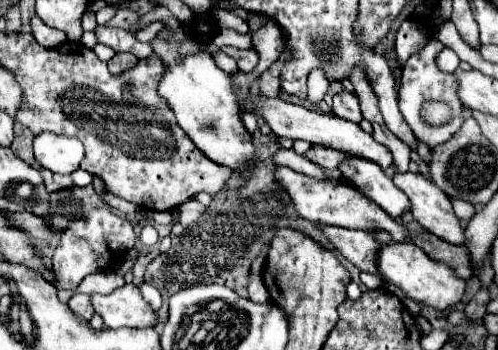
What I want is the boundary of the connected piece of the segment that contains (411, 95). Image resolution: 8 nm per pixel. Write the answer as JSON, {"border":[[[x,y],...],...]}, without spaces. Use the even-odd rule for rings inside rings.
{"border":[[[433,41],[433,45],[425,47],[423,53],[415,55],[415,57],[409,57],[407,65],[405,65],[405,71],[403,71],[403,77],[401,77],[401,89],[399,89],[399,109],[407,121],[407,125],[413,129],[415,137],[421,139],[423,143],[427,143],[427,147],[435,147],[447,139],[451,139],[451,135],[455,135],[461,127],[461,111],[463,111],[463,105],[455,93],[455,77],[451,73],[441,73],[437,67],[435,67],[435,55],[443,49],[445,45],[439,43],[439,41]],[[427,101],[447,101],[449,109],[453,109],[453,119],[447,123],[447,125],[427,125],[427,121],[423,121],[421,117],[421,109],[423,109],[423,103]]]}

